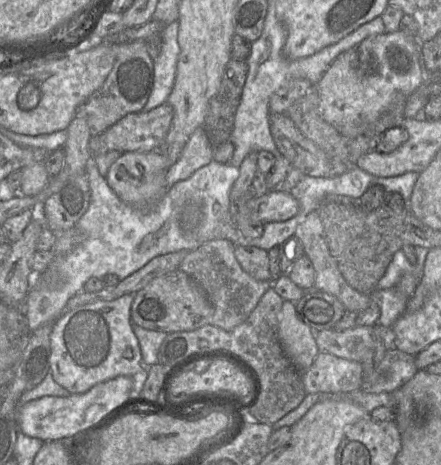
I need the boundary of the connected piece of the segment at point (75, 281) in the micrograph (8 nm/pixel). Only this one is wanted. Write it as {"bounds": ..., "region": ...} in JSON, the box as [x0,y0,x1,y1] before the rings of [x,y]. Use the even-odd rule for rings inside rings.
{"bounds":[24,158,419,333],"region":[[[94,158],[87,163],[86,175],[91,197],[85,214],[75,225],[81,235],[81,242],[65,257],[54,259],[46,273],[35,276],[32,287],[24,302],[31,333],[43,325],[54,323],[64,312],[68,301],[85,292],[84,286],[92,277],[102,279],[108,274],[116,275],[120,281],[143,268],[158,256],[186,250],[193,251],[216,239],[225,239],[235,246],[254,246],[269,251],[282,245],[295,235],[297,226],[306,216],[317,210],[331,198],[349,198],[357,201],[373,185],[382,186],[386,192],[397,192],[403,199],[410,201],[419,173],[407,172],[395,177],[377,177],[356,166],[343,174],[331,178],[303,175],[292,189],[291,195],[299,203],[299,212],[283,222],[264,224],[264,232],[259,238],[244,237],[233,223],[231,215],[230,192],[239,178],[240,169],[212,160],[194,174],[169,188],[168,192],[147,210],[140,210],[124,203],[100,175]],[[53,280],[59,280],[56,284]]]}

